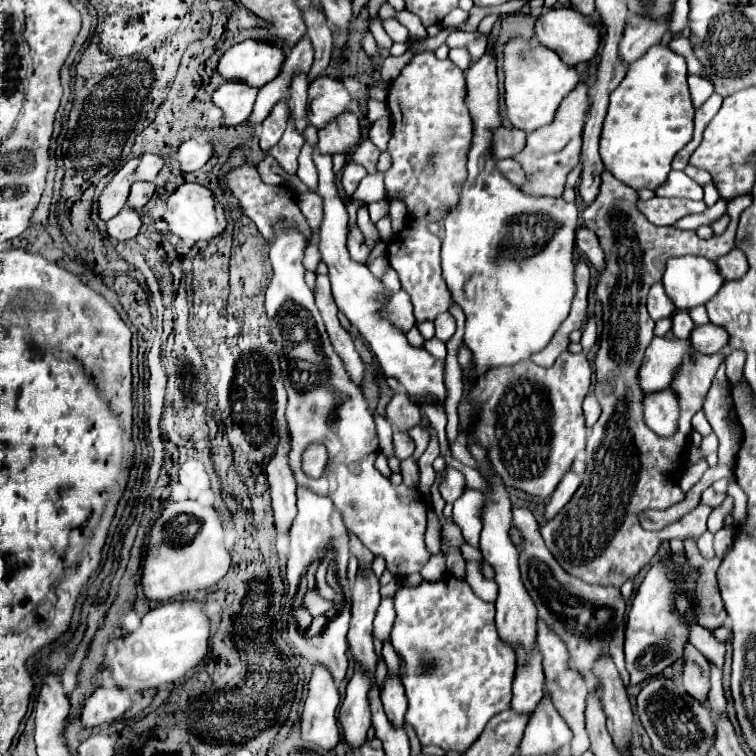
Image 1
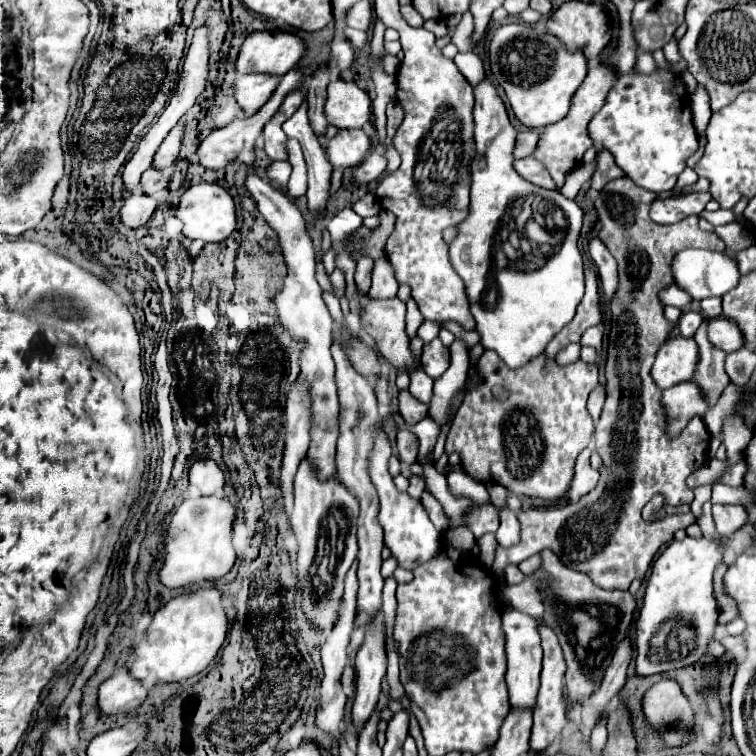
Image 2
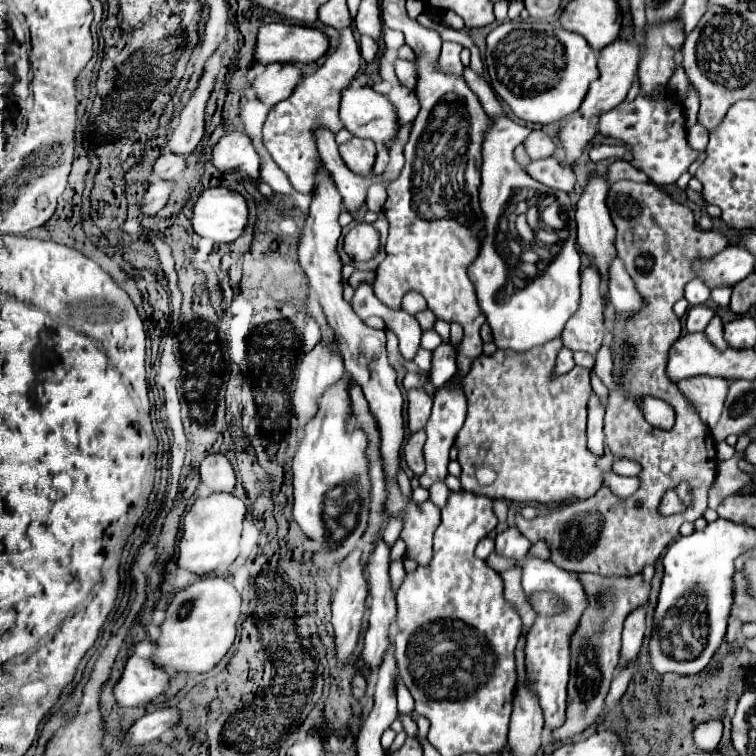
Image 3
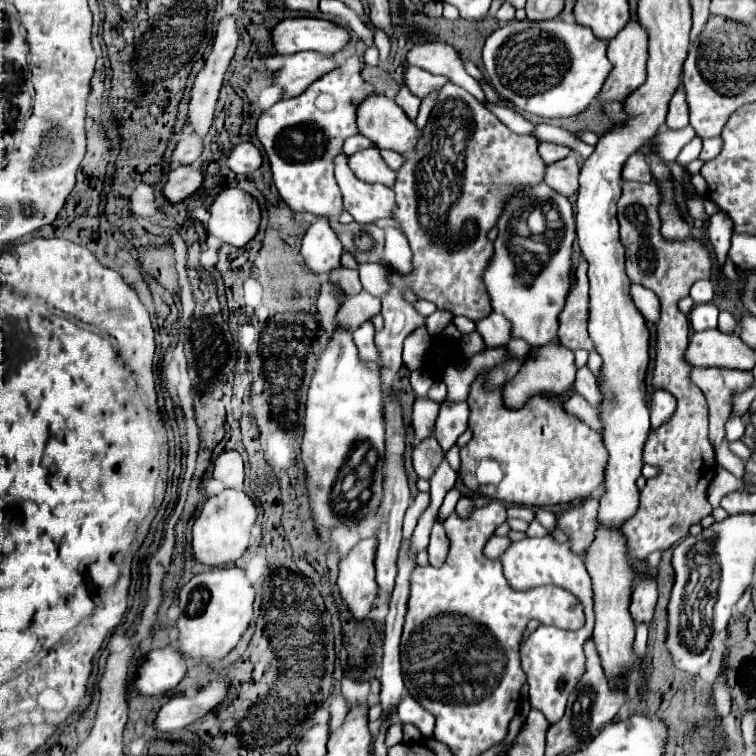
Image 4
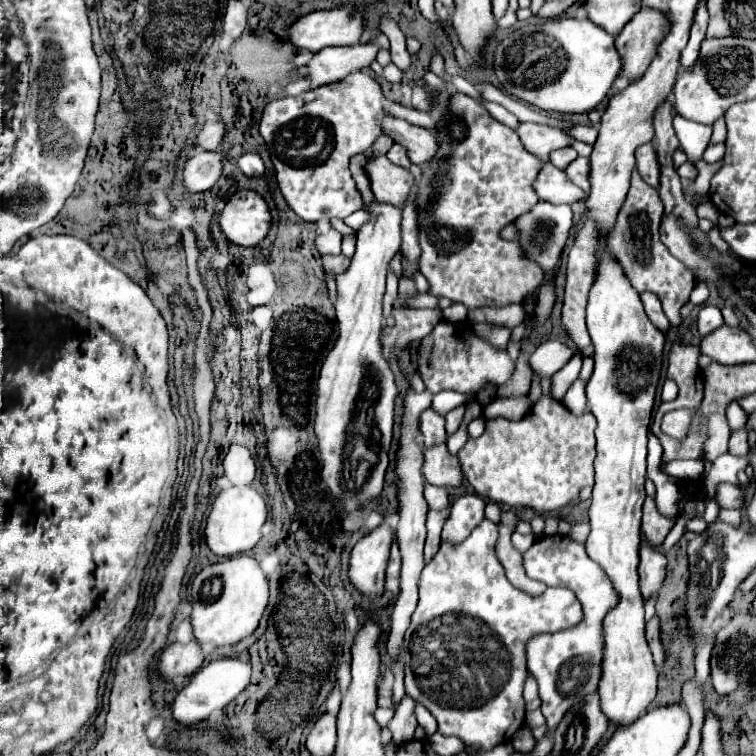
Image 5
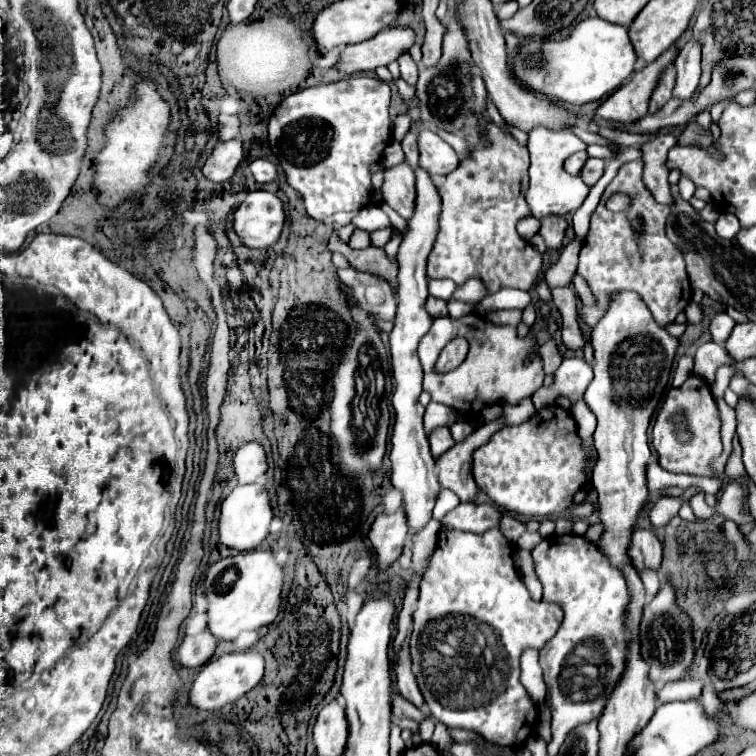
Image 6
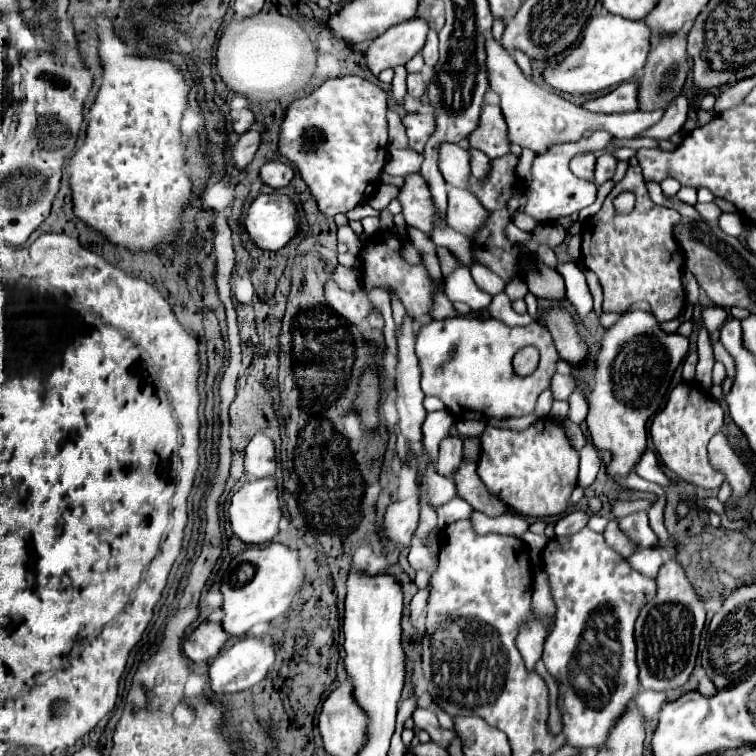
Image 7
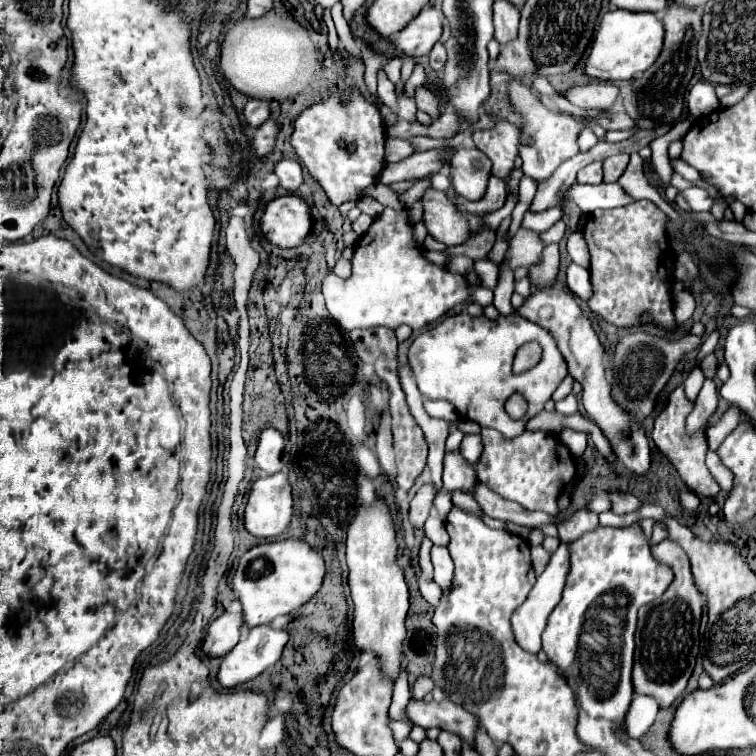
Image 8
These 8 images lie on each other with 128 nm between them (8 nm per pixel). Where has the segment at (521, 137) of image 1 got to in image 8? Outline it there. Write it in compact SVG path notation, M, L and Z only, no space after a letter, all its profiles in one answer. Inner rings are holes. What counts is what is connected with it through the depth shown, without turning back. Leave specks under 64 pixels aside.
M592 162L584 166L578 172L578 182L580 184L600 184L602 182L602 162Z

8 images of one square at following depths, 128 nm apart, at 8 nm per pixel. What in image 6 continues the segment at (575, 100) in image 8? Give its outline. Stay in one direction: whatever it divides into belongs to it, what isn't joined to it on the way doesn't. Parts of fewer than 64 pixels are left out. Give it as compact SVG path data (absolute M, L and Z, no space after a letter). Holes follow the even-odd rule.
M672 46L658 56L656 62L648 64L644 70L636 72L626 84L612 92L598 108L596 114L614 122L634 122L648 114L648 100L656 88L660 72L676 58L676 48Z

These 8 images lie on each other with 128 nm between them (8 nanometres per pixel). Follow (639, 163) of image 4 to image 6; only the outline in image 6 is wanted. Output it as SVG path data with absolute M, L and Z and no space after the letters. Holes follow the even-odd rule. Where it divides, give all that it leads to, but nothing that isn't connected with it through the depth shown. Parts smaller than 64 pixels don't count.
M660 132L656 140L642 146L644 150L644 184L654 196L656 202L672 206L672 190L668 184L668 170L664 170L664 160L670 148L674 148L678 142L676 134Z

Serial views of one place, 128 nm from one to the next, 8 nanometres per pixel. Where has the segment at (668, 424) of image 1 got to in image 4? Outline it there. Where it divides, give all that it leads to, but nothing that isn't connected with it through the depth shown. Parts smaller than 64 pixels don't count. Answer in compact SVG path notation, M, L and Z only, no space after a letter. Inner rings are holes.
M694 368L692 370L692 382L704 392L710 408L710 442L714 448L718 448L724 440L724 422L732 414L732 394L742 392L752 386L754 376L752 372L736 372L730 368Z

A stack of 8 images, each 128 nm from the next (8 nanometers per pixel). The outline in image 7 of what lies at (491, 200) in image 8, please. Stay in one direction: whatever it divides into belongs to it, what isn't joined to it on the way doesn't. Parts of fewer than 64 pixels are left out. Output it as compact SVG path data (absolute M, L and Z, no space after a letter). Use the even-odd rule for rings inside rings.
M474 148L469 149L471 155L470 168L471 175L476 178L476 180L484 180L484 172L488 172L488 164L490 164L490 158L476 150Z

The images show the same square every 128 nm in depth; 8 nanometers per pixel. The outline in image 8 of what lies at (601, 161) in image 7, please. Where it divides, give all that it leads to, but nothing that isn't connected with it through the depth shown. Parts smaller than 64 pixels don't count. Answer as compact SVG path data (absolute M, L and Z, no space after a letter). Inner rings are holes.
M614 154L604 160L604 182L616 182L628 166L628 154Z

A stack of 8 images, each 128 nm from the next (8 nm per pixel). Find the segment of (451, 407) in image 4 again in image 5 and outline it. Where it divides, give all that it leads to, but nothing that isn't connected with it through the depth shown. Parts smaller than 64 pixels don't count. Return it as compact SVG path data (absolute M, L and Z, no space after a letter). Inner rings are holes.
M462 404L462 406L458 406L458 408L454 408L452 412L446 414L446 432L448 434L454 434L458 430L458 426L460 426L460 422L464 418L464 410L466 410L466 406Z

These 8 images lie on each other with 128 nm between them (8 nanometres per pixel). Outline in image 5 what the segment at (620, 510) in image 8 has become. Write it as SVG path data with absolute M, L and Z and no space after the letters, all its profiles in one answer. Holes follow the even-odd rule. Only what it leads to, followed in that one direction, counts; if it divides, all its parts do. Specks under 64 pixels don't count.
M642 544L638 574L640 574L640 590L644 594L644 600L648 600L652 594L656 594L660 590L660 586L664 582L666 556L658 548L654 548L650 544Z

